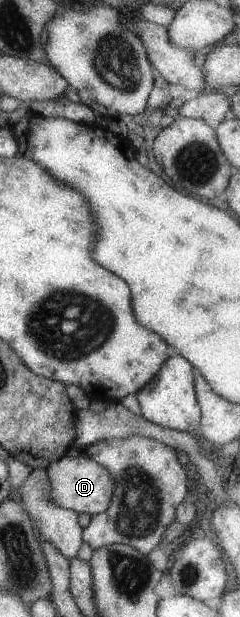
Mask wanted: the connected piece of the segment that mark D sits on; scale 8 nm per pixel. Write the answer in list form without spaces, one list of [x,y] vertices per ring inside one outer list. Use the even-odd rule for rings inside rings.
[[[66,454],[46,469],[48,492],[53,505],[75,512],[98,515],[109,505],[111,499],[111,478],[105,468],[95,464],[83,454]]]

